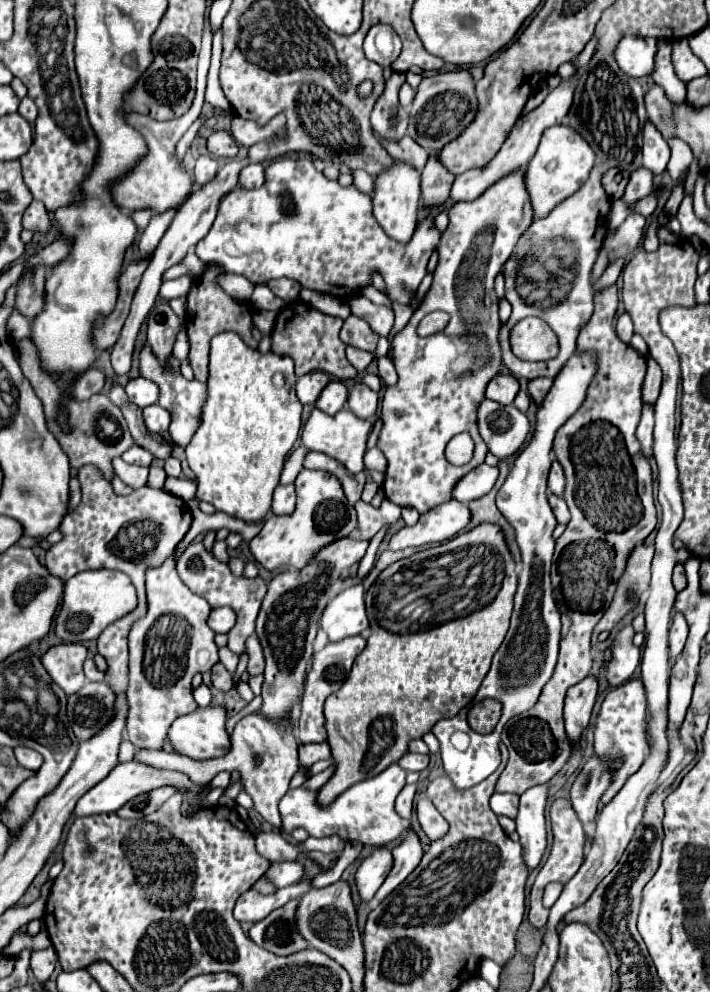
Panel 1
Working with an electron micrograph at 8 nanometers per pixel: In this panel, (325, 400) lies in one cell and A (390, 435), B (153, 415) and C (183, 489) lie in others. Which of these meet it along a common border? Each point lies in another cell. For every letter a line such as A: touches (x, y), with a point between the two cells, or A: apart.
A: apart
B: apart
C: apart

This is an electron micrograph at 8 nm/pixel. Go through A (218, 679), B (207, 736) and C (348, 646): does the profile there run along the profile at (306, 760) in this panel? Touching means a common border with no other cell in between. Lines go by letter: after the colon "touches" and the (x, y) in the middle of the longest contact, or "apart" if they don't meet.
A: apart
B: apart
C: touches (312, 742)

